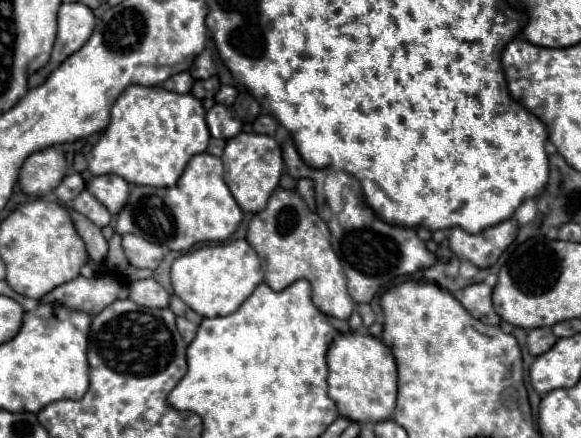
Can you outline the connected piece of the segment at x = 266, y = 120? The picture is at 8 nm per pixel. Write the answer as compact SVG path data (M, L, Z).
M261 114L261 116L253 122L253 130L255 130L257 134L269 134L269 136L273 136L273 134L275 134L275 128L277 128L277 120L275 120L273 116L269 116L269 114Z

